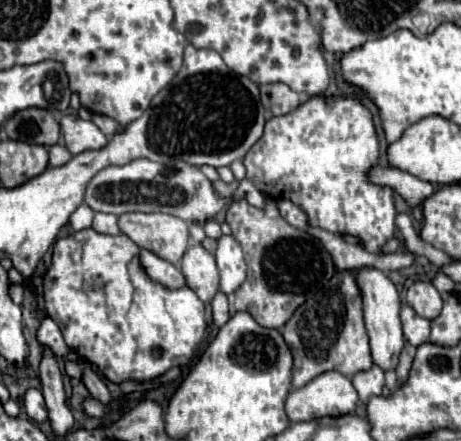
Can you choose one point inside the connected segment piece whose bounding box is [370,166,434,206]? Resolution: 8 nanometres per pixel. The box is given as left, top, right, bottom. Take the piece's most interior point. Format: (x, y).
(408, 186)

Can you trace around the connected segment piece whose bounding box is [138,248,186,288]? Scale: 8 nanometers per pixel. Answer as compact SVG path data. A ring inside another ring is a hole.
M140 248L138 258L142 260L142 268L146 268L146 274L150 276L150 280L162 284L164 288L182 288L186 284L182 272L174 264L158 258L150 250Z

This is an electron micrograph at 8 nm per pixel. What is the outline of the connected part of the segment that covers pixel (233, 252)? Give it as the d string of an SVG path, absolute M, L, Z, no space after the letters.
M222 236L216 248L216 264L220 270L220 290L224 294L234 292L246 278L246 264L240 244L232 236Z

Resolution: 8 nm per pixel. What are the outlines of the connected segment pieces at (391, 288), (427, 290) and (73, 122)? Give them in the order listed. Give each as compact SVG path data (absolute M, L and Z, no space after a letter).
M374 268L356 270L356 280L362 290L362 300L364 300L364 322L366 322L366 330L370 336L372 360L384 372L396 370L398 356L404 348L404 336L402 336L402 324L400 324L400 296L396 292L396 286L384 272L374 270Z
M414 282L408 288L406 300L416 310L416 314L426 320L434 320L442 310L442 298L432 282Z
M62 116L60 120L62 136L66 142L66 148L72 156L84 152L84 150L98 150L104 148L108 138L102 134L102 130L88 120L80 120L78 116Z

